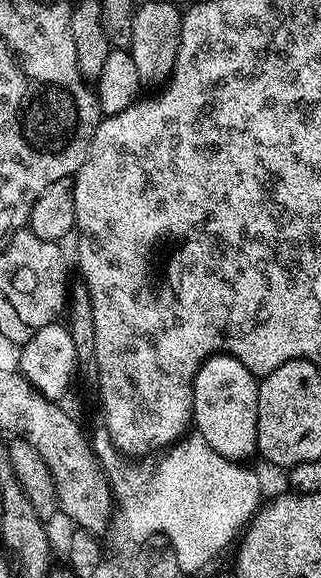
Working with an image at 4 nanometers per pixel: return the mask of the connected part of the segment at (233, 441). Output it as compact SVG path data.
M214 354L202 364L201 369L193 379L193 415L192 423L197 424L196 431L219 454L229 460L244 461L244 456L253 456L257 450L257 385L258 377L253 376L239 362L236 356Z

